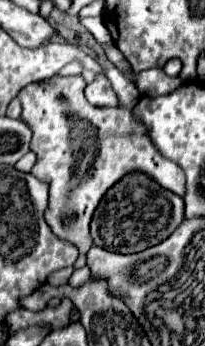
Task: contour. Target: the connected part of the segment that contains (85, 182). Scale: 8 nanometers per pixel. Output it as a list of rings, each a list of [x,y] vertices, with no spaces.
[[[81,75],[53,77],[47,83],[29,83],[19,91],[19,99],[23,105],[21,119],[33,127],[31,151],[37,155],[37,163],[31,175],[51,187],[45,221],[55,223],[51,229],[59,239],[73,243],[81,255],[87,255],[93,247],[89,233],[93,211],[113,183],[125,173],[139,169],[153,175],[161,187],[185,195],[185,173],[177,163],[159,153],[141,121],[135,119],[133,109],[93,107],[87,103],[83,89],[85,79]]]

